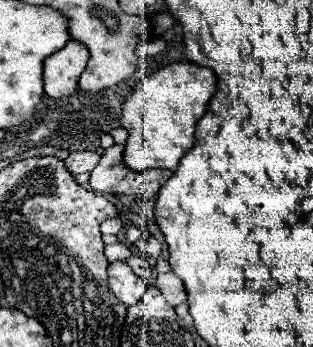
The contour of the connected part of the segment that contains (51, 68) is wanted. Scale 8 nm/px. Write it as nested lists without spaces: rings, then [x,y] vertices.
[[[69,40],[67,46],[43,60],[43,84],[51,98],[71,96],[77,88],[79,74],[87,66],[89,50],[79,40]]]

